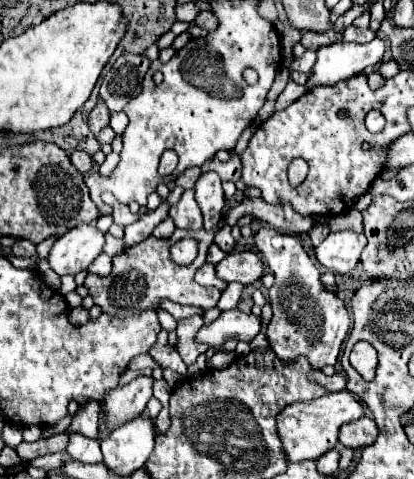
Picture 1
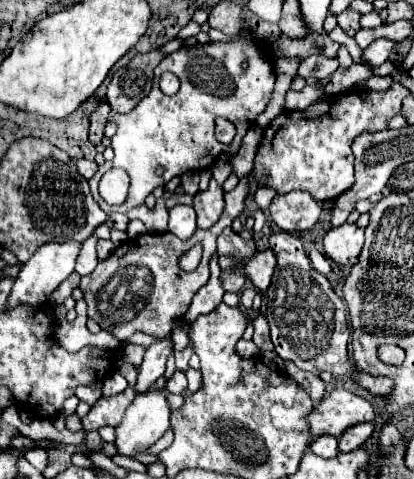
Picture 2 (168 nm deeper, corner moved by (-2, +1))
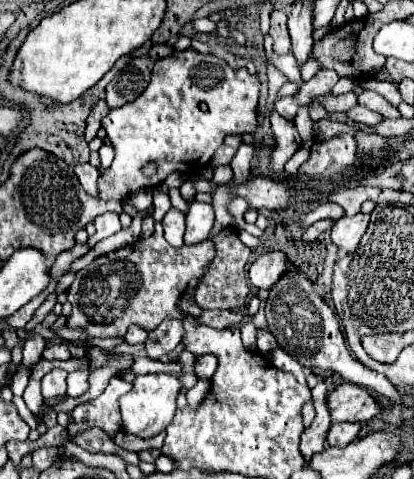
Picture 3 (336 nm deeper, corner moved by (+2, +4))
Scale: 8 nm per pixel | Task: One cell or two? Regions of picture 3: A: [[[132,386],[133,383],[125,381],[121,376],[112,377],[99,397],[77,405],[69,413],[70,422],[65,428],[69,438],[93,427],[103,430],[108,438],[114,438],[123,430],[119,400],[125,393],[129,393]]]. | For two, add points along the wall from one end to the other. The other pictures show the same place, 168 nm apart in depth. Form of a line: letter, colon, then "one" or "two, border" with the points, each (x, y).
A: one

